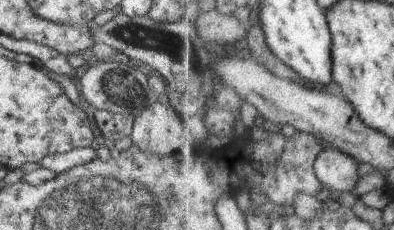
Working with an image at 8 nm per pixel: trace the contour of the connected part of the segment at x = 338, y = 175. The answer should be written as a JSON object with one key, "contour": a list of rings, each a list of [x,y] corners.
{"contour":[[[328,145],[319,152],[319,156],[315,160],[315,174],[330,191],[353,192],[357,188],[359,180],[363,178],[359,168],[361,168],[361,163],[355,160],[353,156],[349,156],[349,154],[345,154],[345,152]]]}

